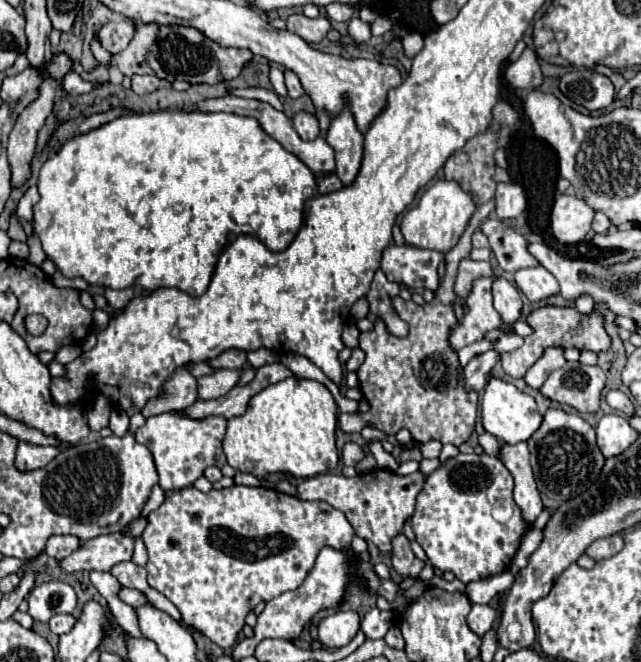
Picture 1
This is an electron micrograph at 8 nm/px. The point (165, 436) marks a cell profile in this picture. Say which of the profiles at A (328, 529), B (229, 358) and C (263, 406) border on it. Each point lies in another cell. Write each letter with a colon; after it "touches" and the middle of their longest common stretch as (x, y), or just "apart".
A: touches (180, 489)
B: apart
C: touches (221, 442)

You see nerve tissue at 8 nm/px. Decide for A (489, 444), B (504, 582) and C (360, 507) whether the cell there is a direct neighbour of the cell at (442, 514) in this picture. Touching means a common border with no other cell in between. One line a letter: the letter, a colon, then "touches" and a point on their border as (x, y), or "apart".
A: touches (491, 455)
B: touches (488, 577)
C: touches (416, 498)

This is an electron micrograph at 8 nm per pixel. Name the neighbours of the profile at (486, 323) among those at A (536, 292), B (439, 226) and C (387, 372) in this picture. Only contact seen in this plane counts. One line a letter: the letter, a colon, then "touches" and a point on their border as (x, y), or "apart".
A: apart
B: apart
C: touches (449, 338)

